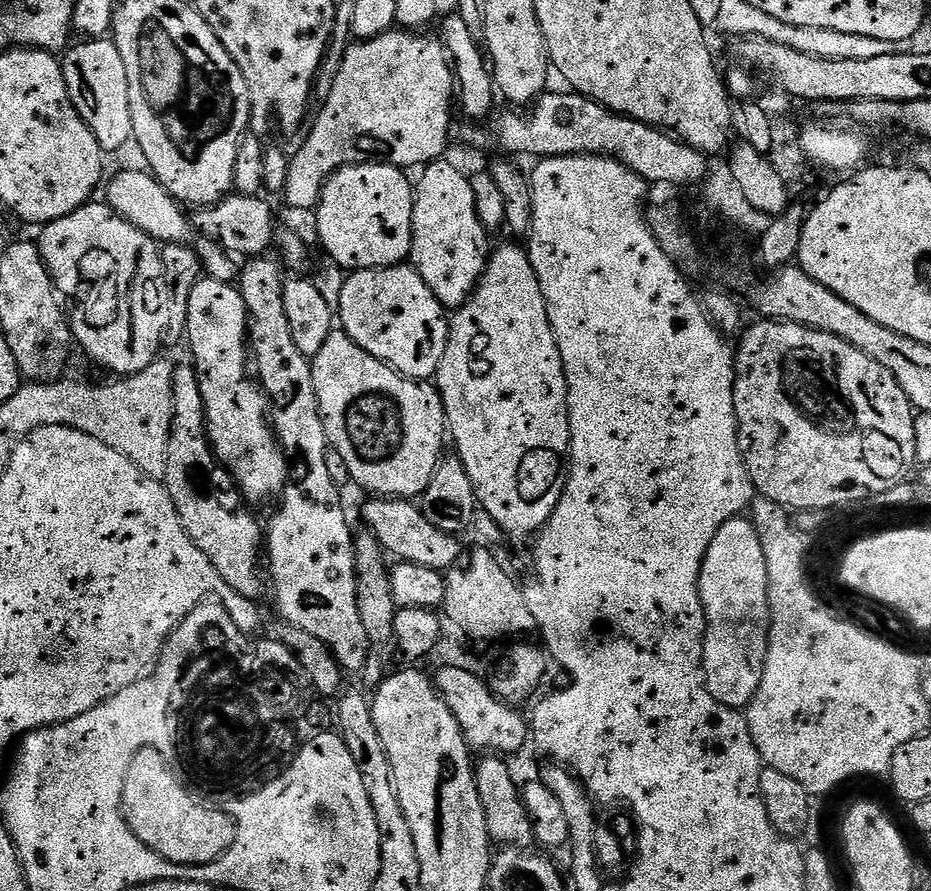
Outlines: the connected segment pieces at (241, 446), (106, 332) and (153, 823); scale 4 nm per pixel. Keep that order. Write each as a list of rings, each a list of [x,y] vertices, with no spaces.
[[[202,278],[192,287],[186,344],[192,347],[190,356],[195,363],[196,371],[200,373],[200,393],[204,399],[204,413],[208,415],[208,440],[212,444],[212,451],[215,452],[217,461],[230,473],[236,487],[244,495],[245,501],[256,505],[270,499],[271,496],[279,497],[284,491],[284,485],[288,483],[290,461],[284,455],[275,431],[270,427],[268,397],[250,375],[248,311],[235,283]]]
[[[86,203],[66,218],[45,225],[41,229],[38,247],[54,282],[55,291],[61,297],[69,296],[72,299],[70,325],[75,343],[80,343],[85,354],[93,356],[102,367],[109,368],[116,372],[112,374],[123,378],[146,370],[146,366],[150,366],[150,362],[161,355],[166,326],[166,318],[161,314],[161,301],[166,296],[160,261],[161,245],[120,216],[107,203],[96,203]]]
[[[144,747],[131,760],[123,783],[123,814],[131,832],[164,858],[175,864],[209,864],[222,855],[236,837],[236,821],[199,802],[172,774],[165,753]]]

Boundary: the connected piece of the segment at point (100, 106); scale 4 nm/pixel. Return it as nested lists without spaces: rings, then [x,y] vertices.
[[[88,38],[80,43],[84,44],[73,43],[62,56],[66,90],[70,94],[70,102],[74,102],[74,110],[78,110],[78,114],[84,119],[86,126],[90,126],[90,134],[94,134],[94,138],[98,138],[98,146],[104,149],[105,153],[112,154],[119,148],[126,147],[133,139],[126,66],[122,62],[122,54],[118,54],[115,43],[111,39]]]

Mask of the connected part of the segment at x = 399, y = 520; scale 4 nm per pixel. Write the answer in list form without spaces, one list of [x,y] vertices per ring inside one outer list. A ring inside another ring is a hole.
[[[368,498],[364,504],[364,524],[363,527],[380,543],[384,552],[397,561],[426,566],[435,572],[444,572],[461,563],[460,544],[456,541],[459,539],[453,533],[438,530],[438,526],[426,522],[411,499]]]

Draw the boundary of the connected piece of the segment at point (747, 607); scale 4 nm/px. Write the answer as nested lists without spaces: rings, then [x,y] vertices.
[[[737,518],[726,522],[714,534],[714,542],[706,550],[706,558],[702,562],[700,571],[700,601],[704,607],[704,682],[707,684],[710,694],[722,706],[735,708],[737,710],[747,709],[748,704],[758,692],[758,686],[762,686],[762,674],[766,666],[766,654],[768,653],[768,630],[770,621],[768,619],[768,579],[766,578],[766,554],[762,554],[762,542],[758,542],[758,534],[754,530],[751,519]]]

